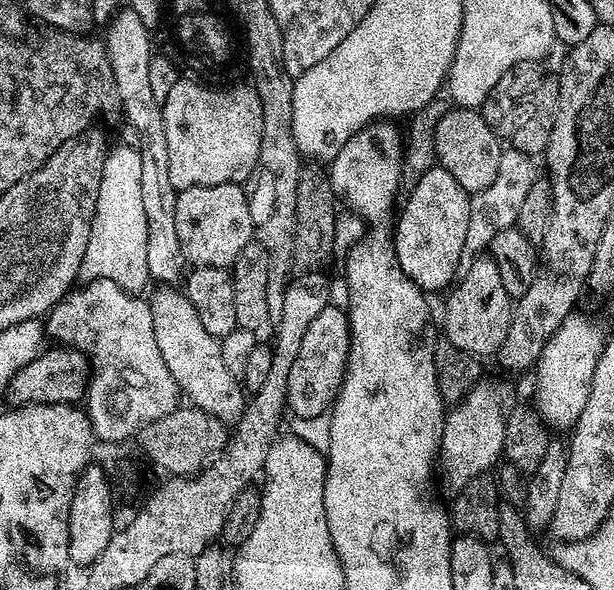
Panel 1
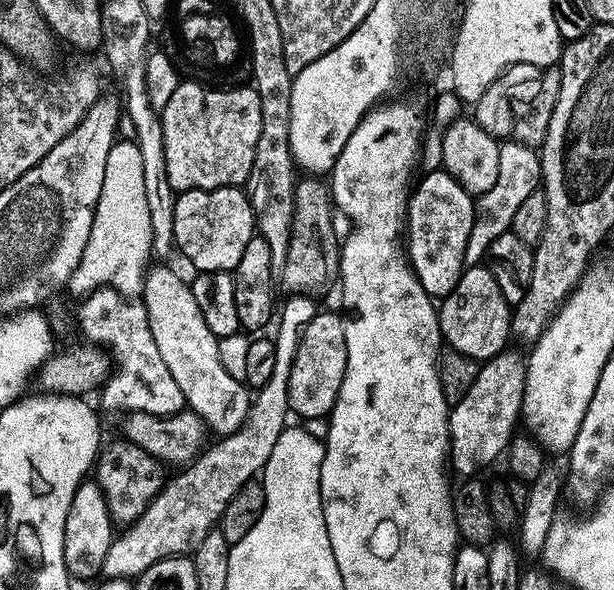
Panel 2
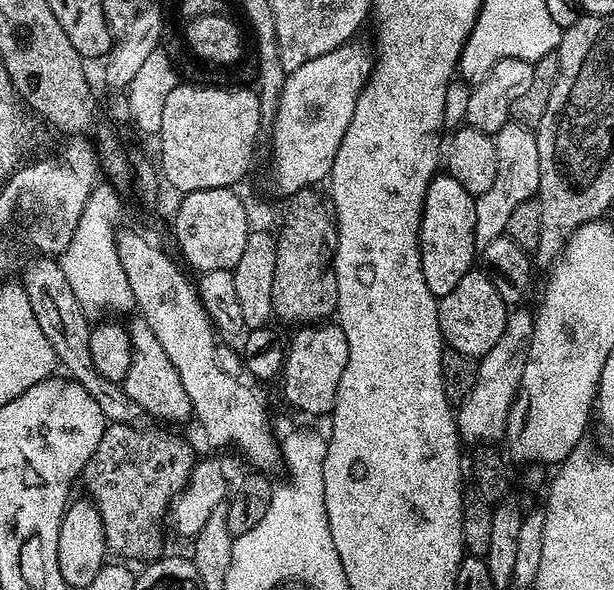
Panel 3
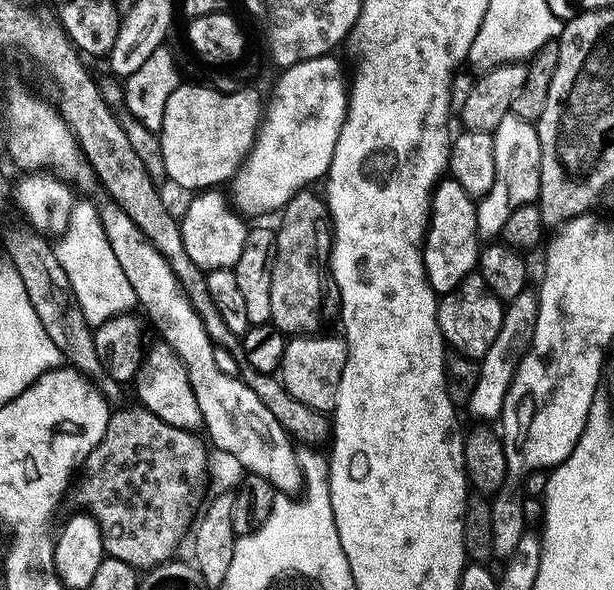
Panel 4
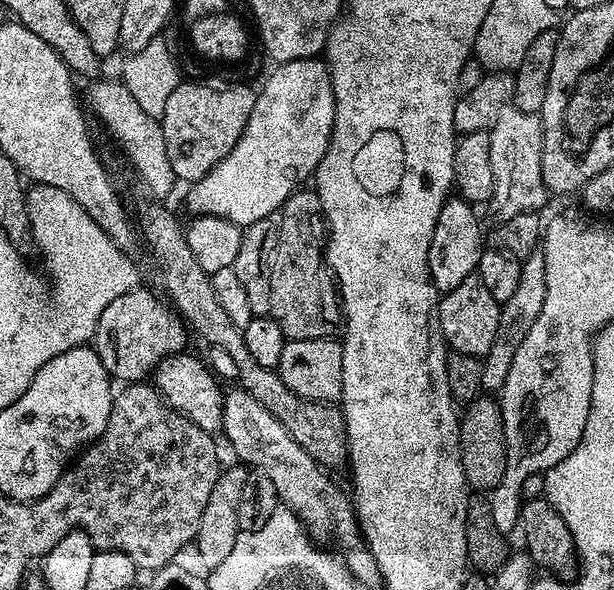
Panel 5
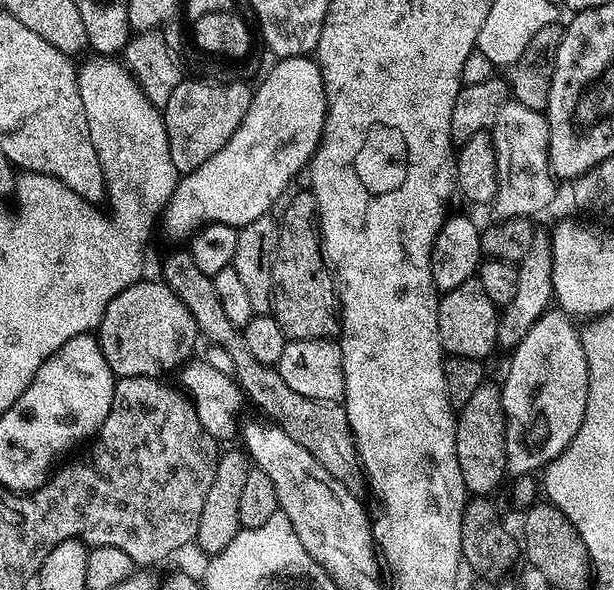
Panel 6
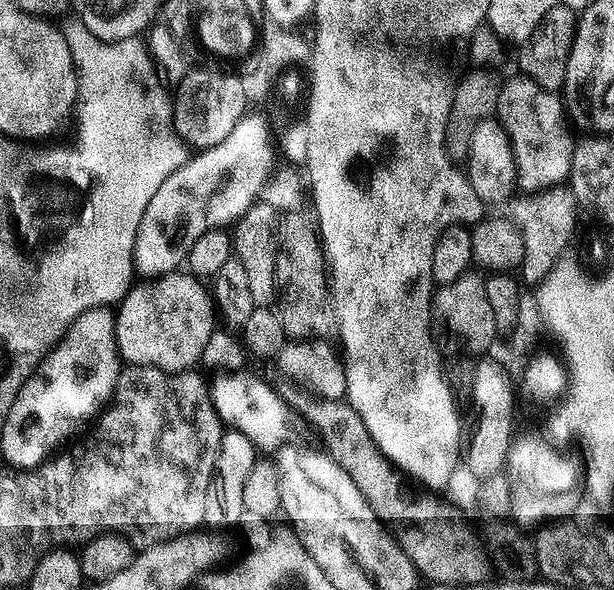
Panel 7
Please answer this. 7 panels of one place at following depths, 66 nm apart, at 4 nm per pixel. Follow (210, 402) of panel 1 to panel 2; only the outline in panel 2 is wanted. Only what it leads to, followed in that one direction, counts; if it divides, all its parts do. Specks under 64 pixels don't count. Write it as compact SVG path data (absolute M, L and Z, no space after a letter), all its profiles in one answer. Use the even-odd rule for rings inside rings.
M149 267L144 277L142 303L150 322L150 334L154 334L154 346L158 354L162 354L170 374L174 374L185 405L197 412L216 434L238 431L248 417L250 392L243 383L226 374L219 362L219 339L210 326L206 326L206 318L202 318L202 310L198 310L198 302L194 302L189 281L168 268Z

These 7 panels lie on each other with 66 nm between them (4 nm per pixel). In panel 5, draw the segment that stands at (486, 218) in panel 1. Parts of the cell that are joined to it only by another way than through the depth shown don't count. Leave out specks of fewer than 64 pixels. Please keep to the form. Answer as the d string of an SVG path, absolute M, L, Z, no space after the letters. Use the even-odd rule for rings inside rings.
M505 106L502 114L498 114L498 122L494 122L494 126L488 132L488 137L490 138L490 170L494 170L494 190L486 208L487 211L492 211L493 221L514 218L514 214L539 213L540 207L550 199L548 187L542 178L544 127L540 124L539 115L523 112L514 106Z

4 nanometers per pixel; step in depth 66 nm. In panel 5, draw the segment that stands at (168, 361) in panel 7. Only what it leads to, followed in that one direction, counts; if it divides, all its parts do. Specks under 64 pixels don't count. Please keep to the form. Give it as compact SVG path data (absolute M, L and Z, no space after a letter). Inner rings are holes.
M137 286L131 292L122 294L122 298L114 298L114 302L102 310L102 318L98 318L96 327L94 347L100 355L102 366L113 381L143 381L155 373L156 367L167 356L175 356L187 349L184 347L188 344L190 332L185 321L171 303L161 300L154 293L147 292L143 286Z

